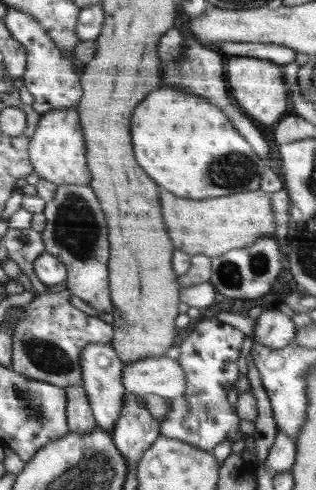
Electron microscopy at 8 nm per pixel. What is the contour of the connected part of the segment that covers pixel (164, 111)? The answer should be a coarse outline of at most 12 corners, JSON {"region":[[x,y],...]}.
{"region":[[160,86],[134,110],[137,162],[206,200],[260,188],[266,162],[225,112]]}

